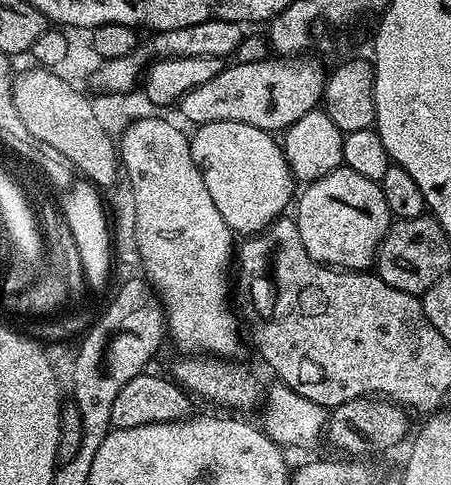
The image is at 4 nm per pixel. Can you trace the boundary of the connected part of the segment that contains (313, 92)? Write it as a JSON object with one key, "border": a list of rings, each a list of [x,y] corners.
{"border":[[[266,57],[250,63],[230,62],[230,67],[222,66],[211,81],[184,95],[179,110],[192,125],[239,121],[270,133],[284,132],[303,113],[314,110],[322,102],[327,67],[320,61],[317,57]]]}

